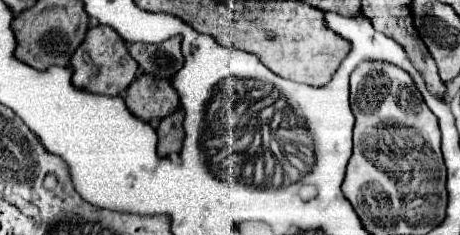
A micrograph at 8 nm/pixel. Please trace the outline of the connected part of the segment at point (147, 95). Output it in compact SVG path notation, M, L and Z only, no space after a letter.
M140 75L124 93L126 107L138 119L150 123L152 119L164 119L180 105L180 97L170 81L154 81L154 77Z

